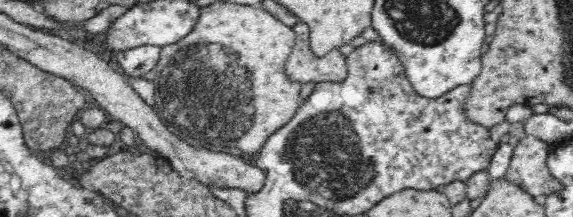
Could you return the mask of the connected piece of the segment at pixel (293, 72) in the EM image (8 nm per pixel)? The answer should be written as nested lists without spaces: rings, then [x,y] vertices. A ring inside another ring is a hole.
[[[299,22],[292,29],[296,32],[296,41],[288,59],[286,60],[286,75],[293,81],[299,83],[314,82],[315,84],[327,81],[342,81],[348,74],[346,58],[339,49],[330,50],[325,56],[317,57],[311,50],[309,44],[309,25]]]

